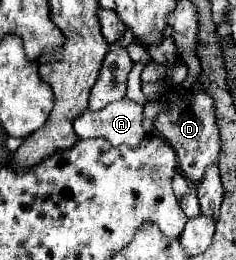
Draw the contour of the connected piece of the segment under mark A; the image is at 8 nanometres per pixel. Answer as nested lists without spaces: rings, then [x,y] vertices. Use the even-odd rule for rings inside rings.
[[[123,98],[103,110],[85,110],[73,120],[80,139],[103,138],[111,146],[139,146],[147,132],[143,128],[143,106]]]

